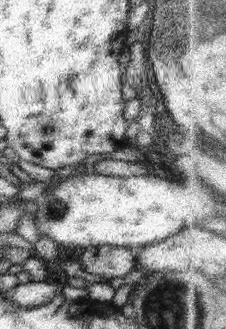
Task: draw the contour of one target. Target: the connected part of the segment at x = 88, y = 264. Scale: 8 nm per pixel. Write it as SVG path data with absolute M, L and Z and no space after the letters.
M100 245L86 247L77 261L87 273L105 279L124 278L135 270L134 250L129 247Z

